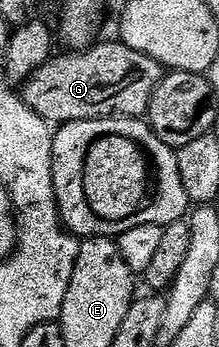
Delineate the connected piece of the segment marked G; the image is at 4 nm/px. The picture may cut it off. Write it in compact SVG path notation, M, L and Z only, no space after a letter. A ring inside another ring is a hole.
M121 41L102 42L95 42L94 46L79 50L77 53L55 54L49 58L43 67L25 81L24 102L51 125L89 119L136 119L145 116L150 110L152 93L164 74L162 64L144 53L136 53L136 49L124 45Z

